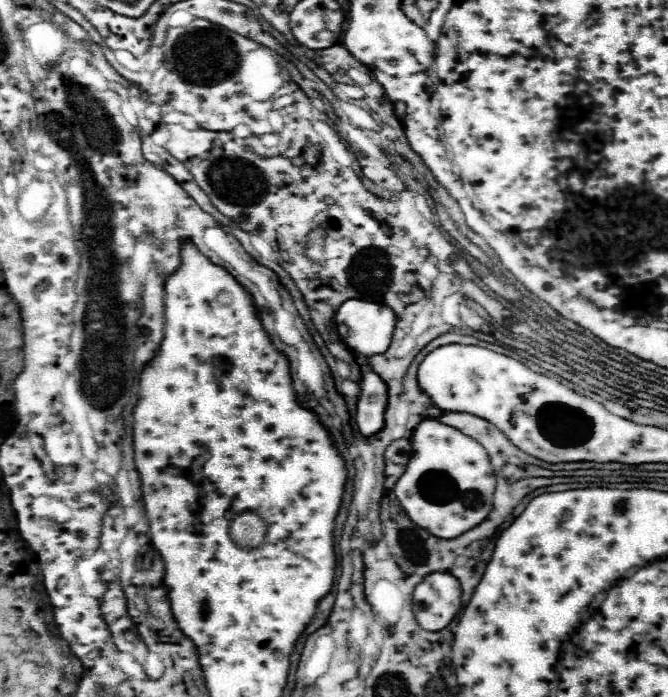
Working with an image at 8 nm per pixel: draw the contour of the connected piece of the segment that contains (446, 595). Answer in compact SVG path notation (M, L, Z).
M431 572L413 594L413 612L425 630L443 630L461 608L461 584L451 572Z

